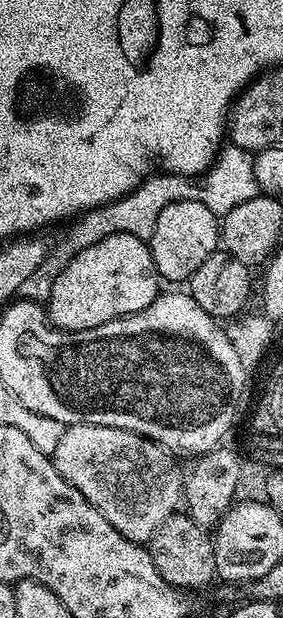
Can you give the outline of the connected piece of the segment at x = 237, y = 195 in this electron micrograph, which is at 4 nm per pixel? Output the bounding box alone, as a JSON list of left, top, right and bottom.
[19,144,260,301]

